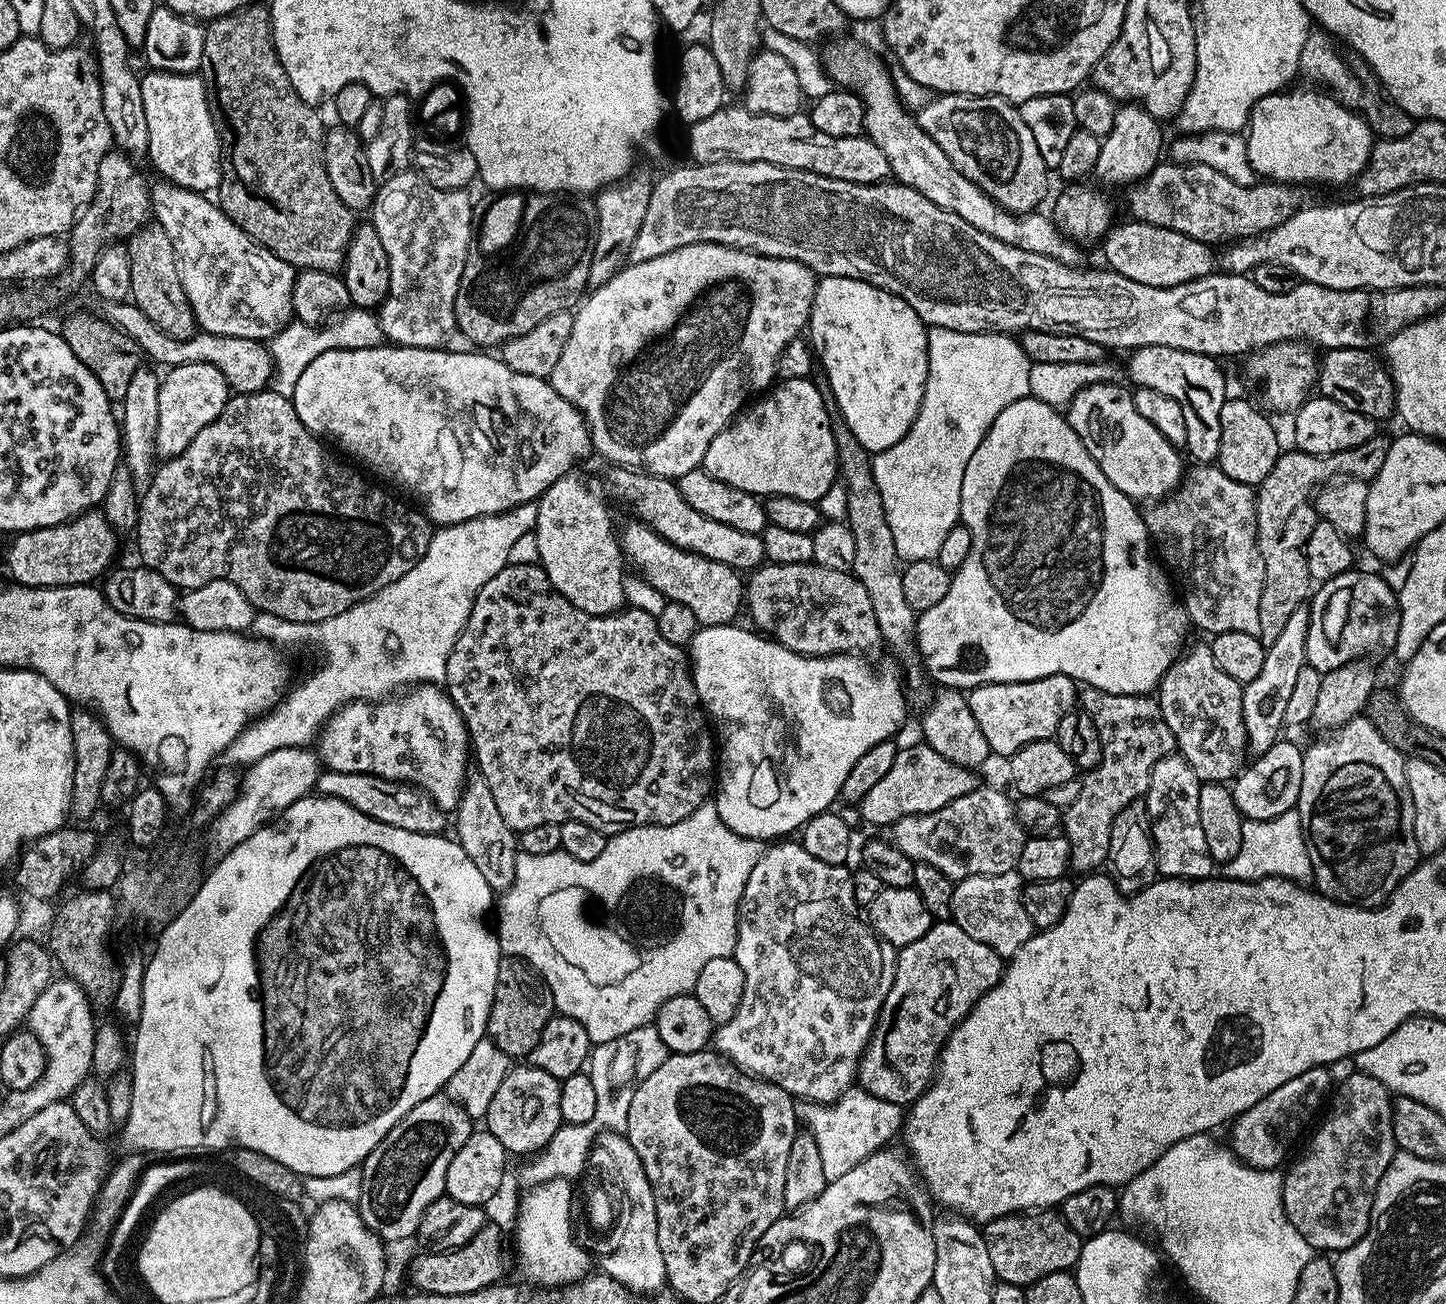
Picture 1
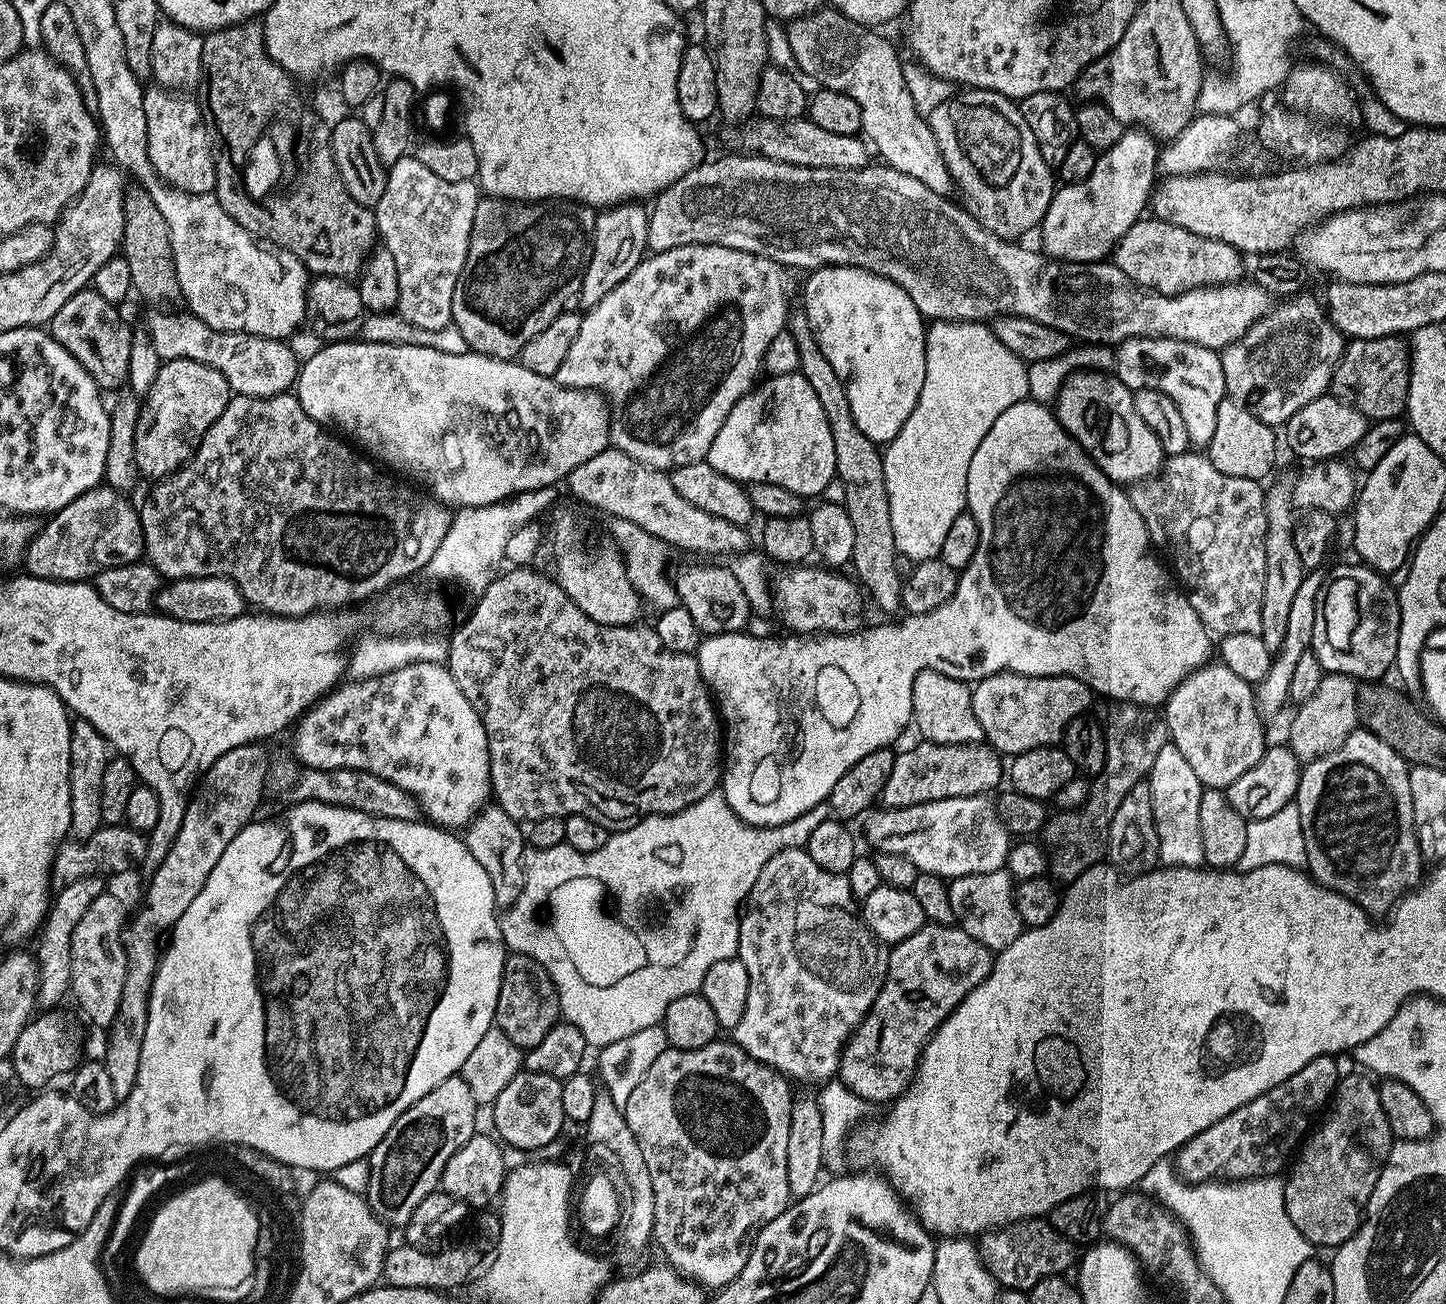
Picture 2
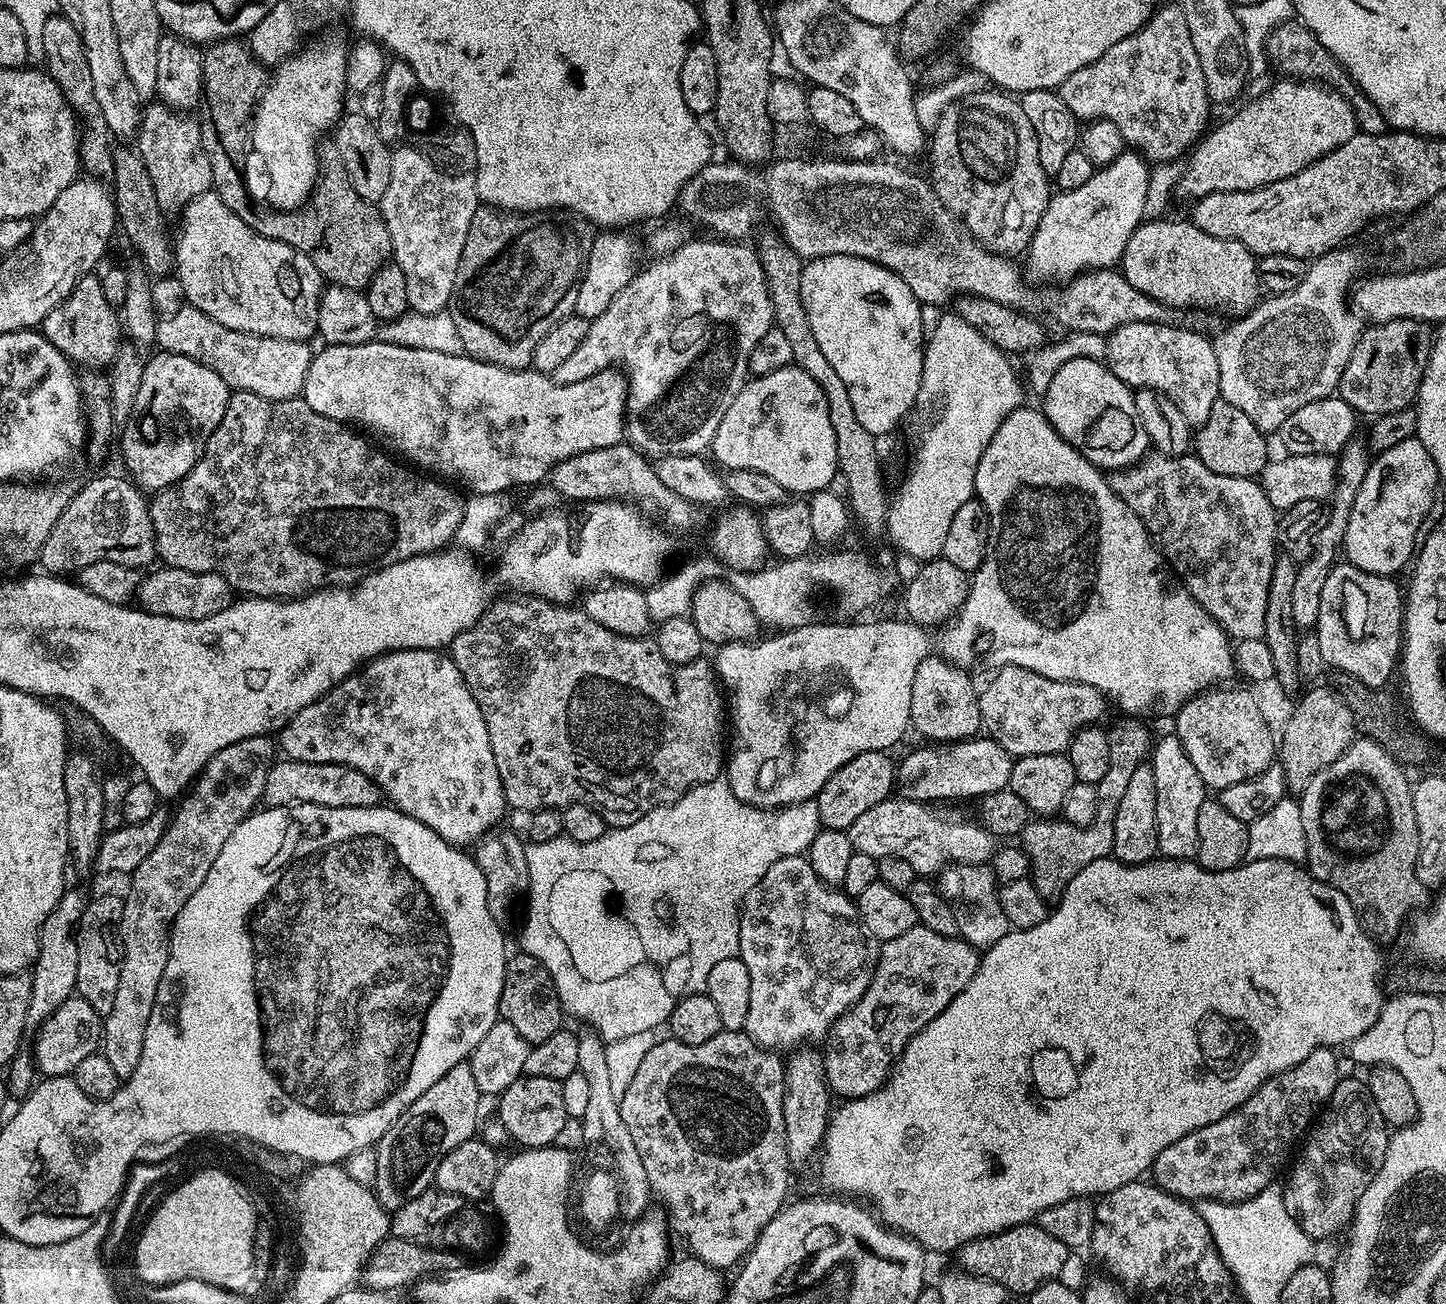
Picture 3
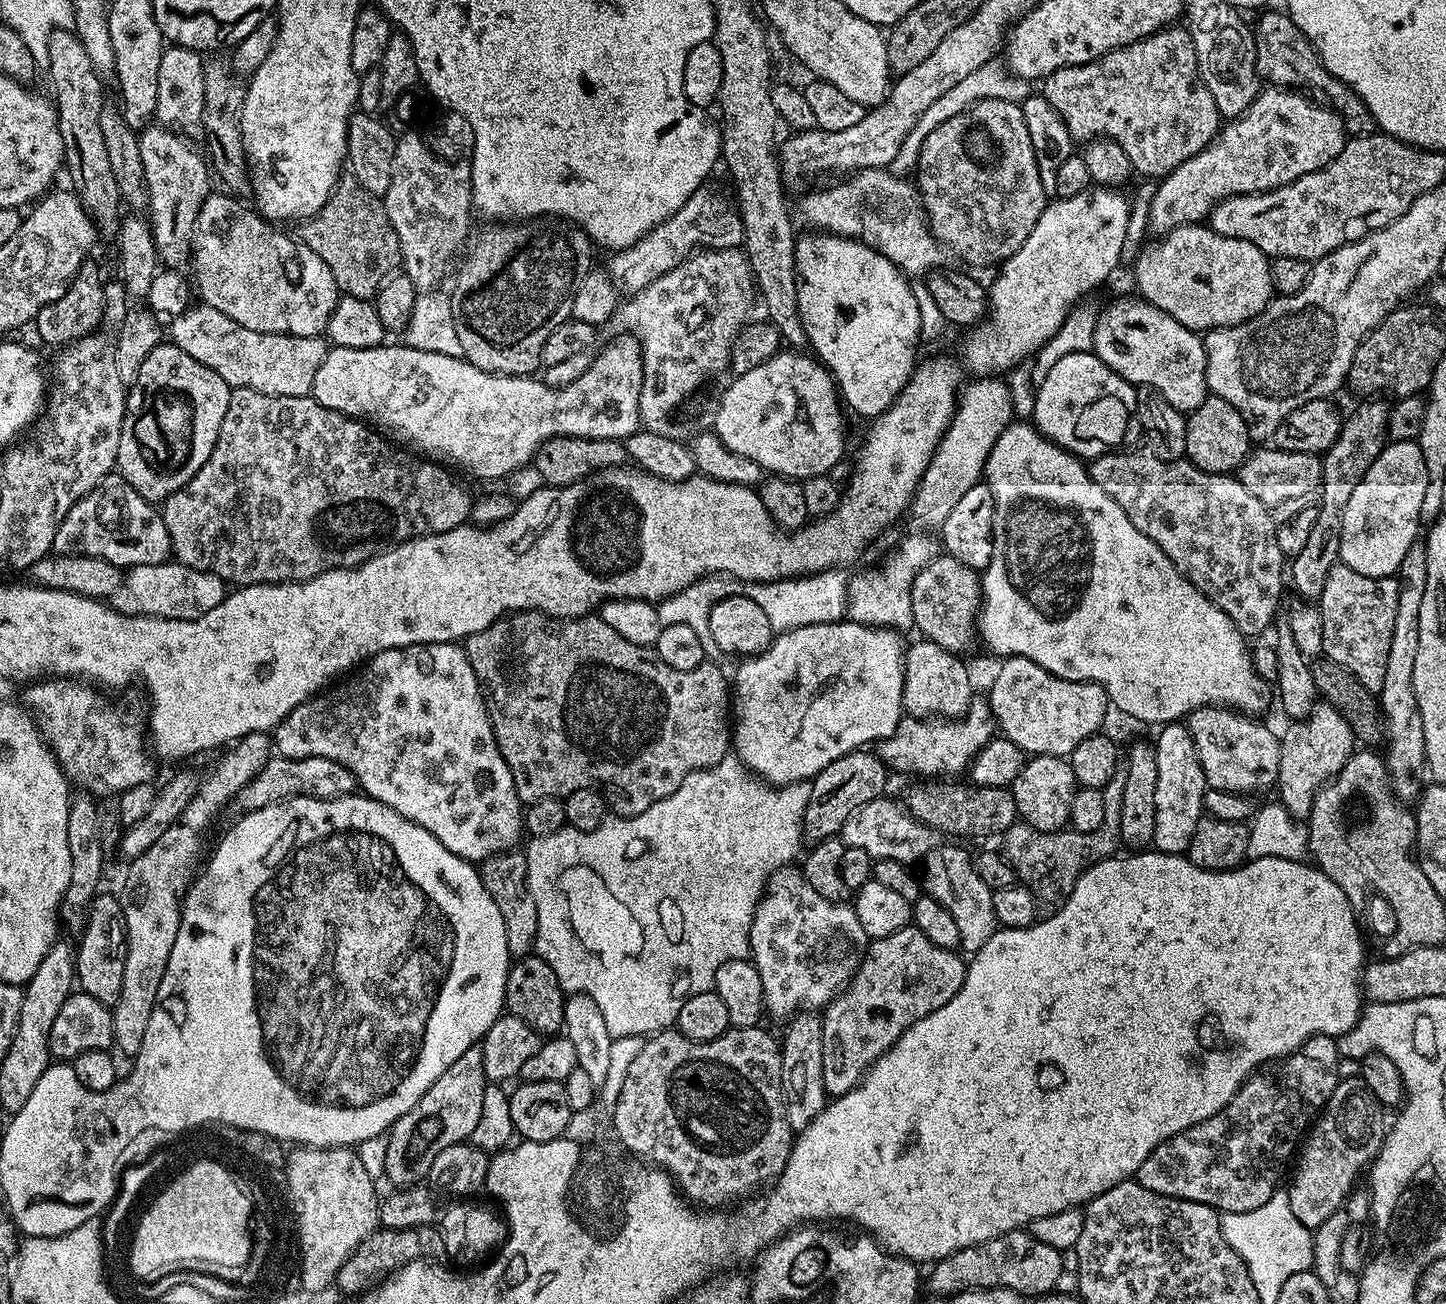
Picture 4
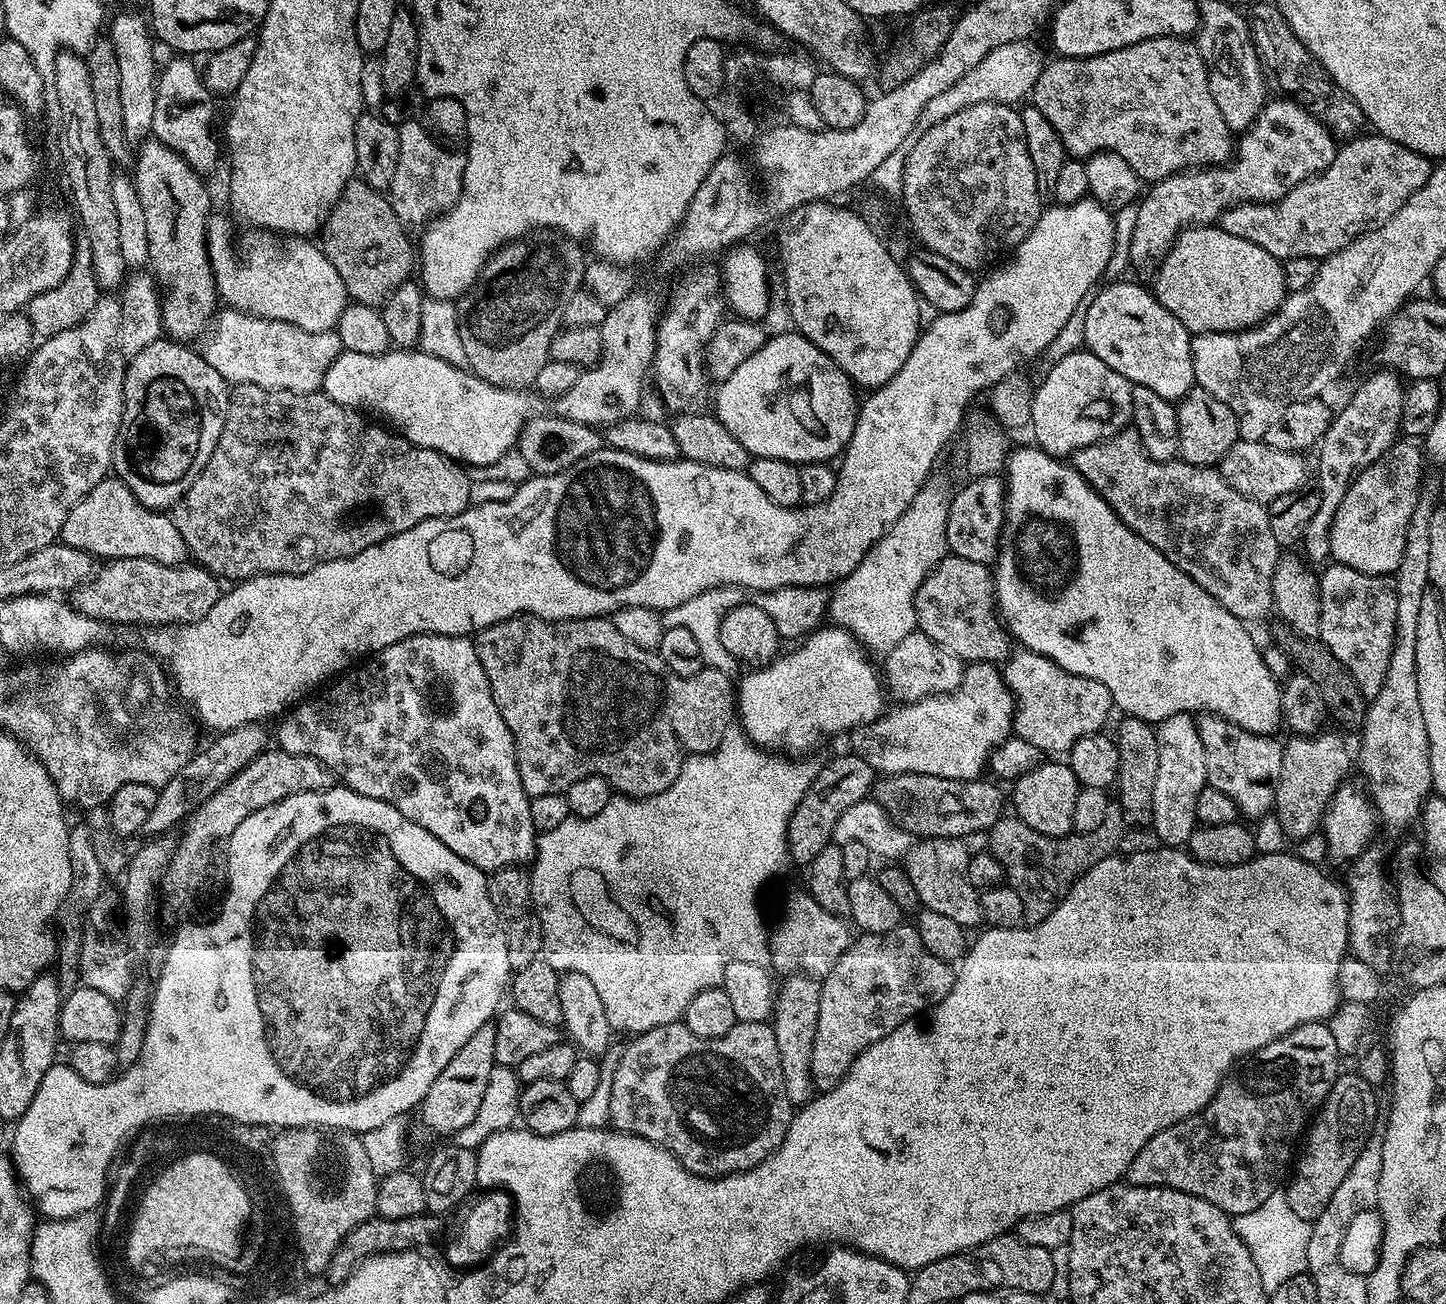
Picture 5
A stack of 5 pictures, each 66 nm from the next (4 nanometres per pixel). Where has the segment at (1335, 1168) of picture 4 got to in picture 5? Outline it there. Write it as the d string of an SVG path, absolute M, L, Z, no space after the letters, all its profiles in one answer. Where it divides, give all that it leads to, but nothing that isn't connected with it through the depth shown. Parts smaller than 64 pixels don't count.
M1339 1075L1330 1090L1330 1094L1324 1099L1310 1127L1306 1132L1308 1145L1304 1153L1299 1153L1294 1164L1296 1177L1289 1179L1286 1184L1288 1201L1298 1218L1309 1222L1318 1218L1322 1210L1326 1210L1326 1202L1334 1198L1334 1190L1338 1190L1342 1178L1358 1162L1358 1156L1366 1146L1372 1133L1377 1131L1376 1124L1376 1092L1377 1089L1364 1081L1360 1075Z

